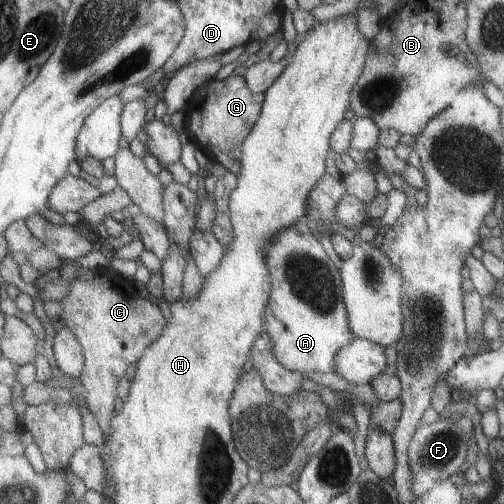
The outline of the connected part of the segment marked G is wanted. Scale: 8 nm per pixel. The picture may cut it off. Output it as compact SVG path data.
M230 75L222 81L213 78L204 83L188 103L185 125L212 162L217 161L226 170L238 174L241 144L260 119L265 100L266 94L253 93L243 76Z

